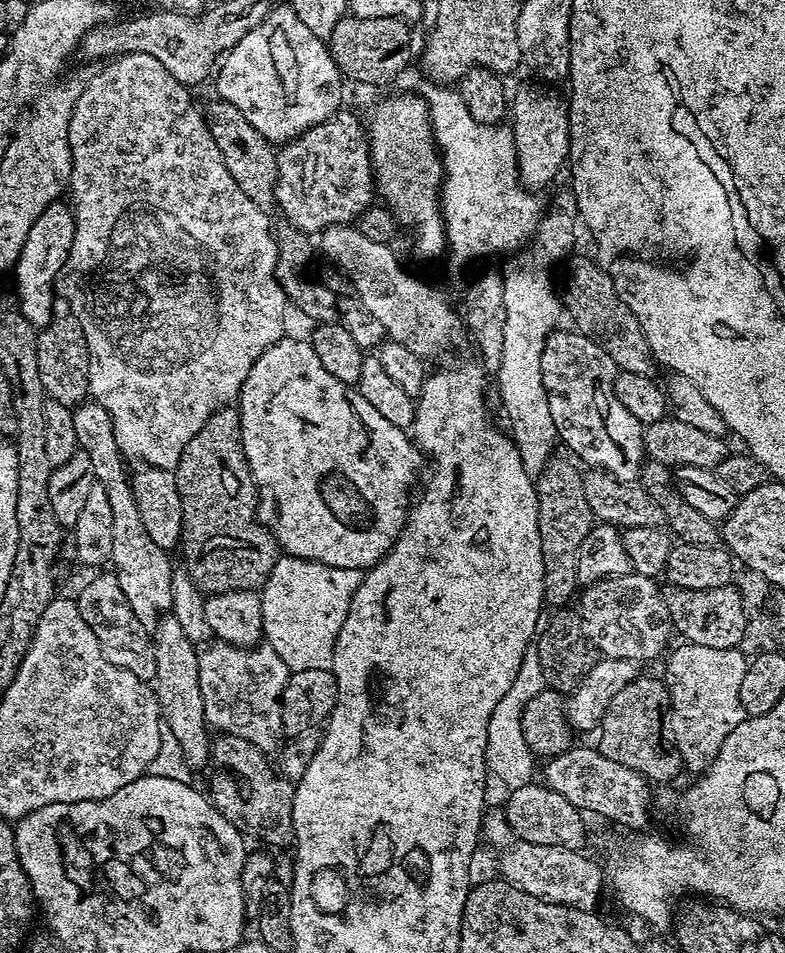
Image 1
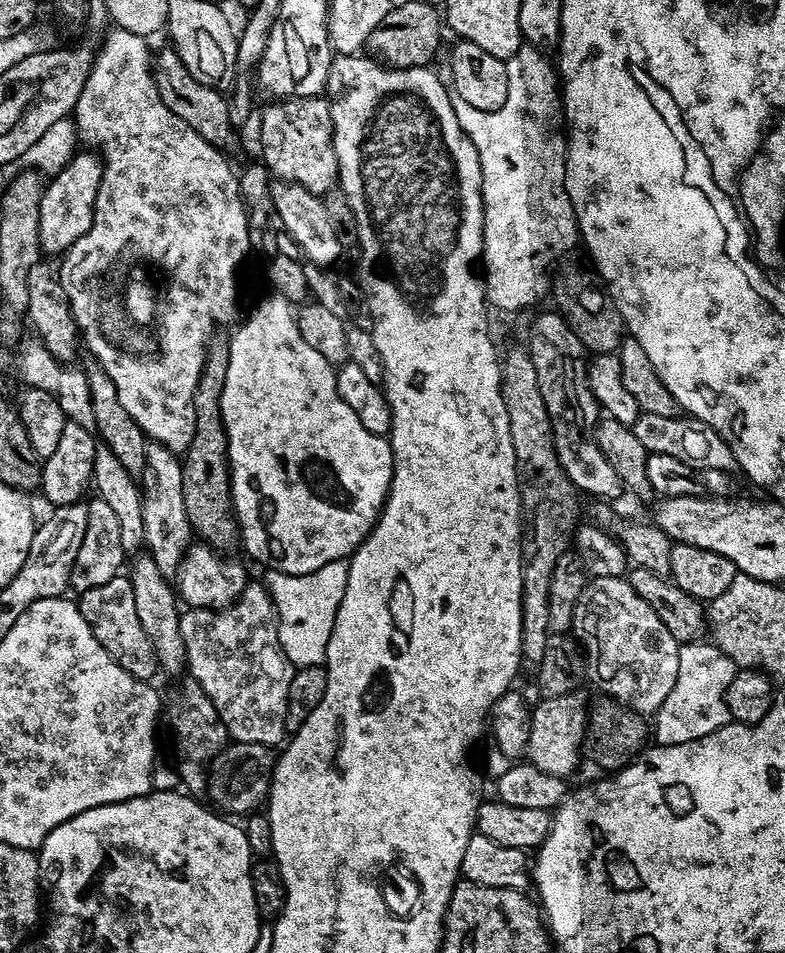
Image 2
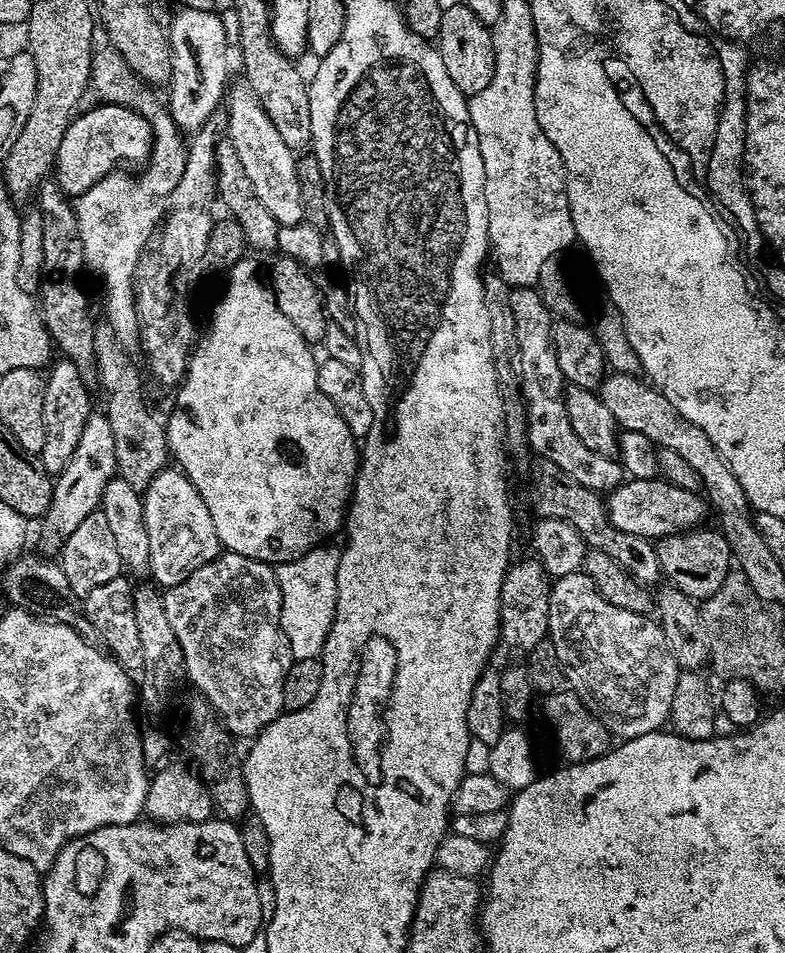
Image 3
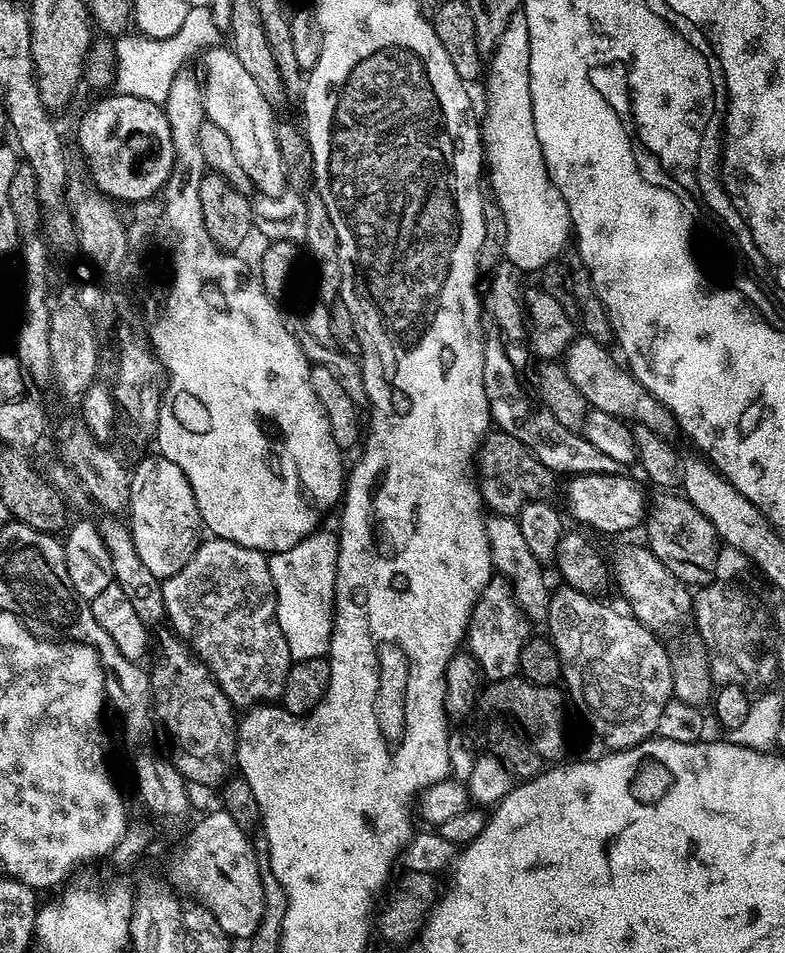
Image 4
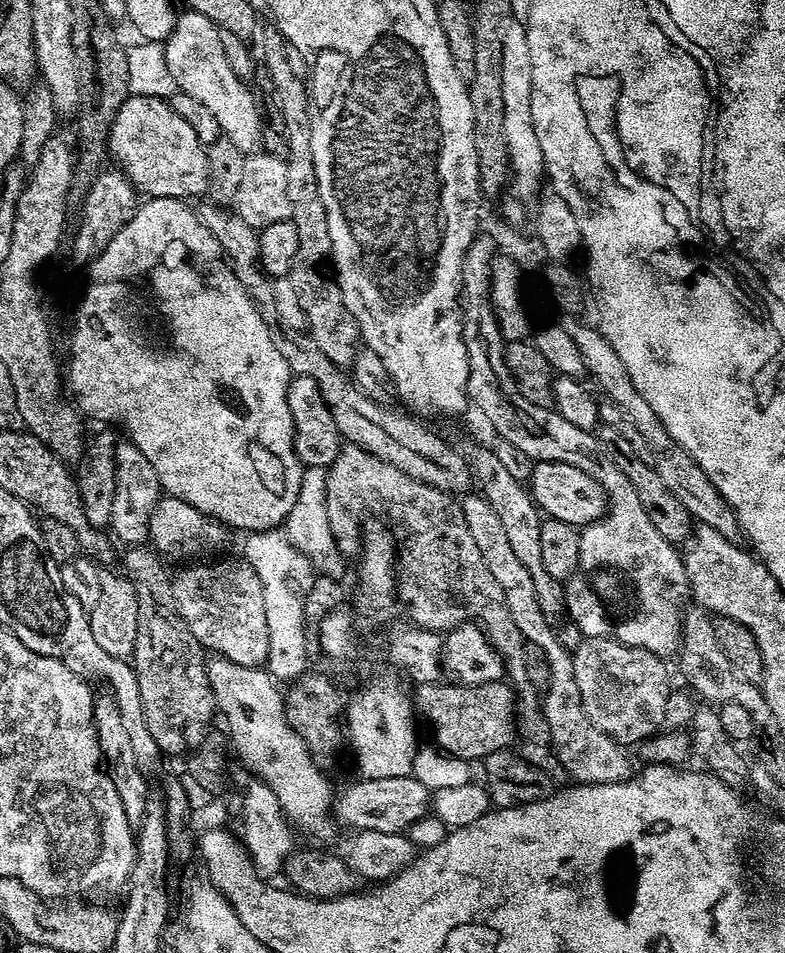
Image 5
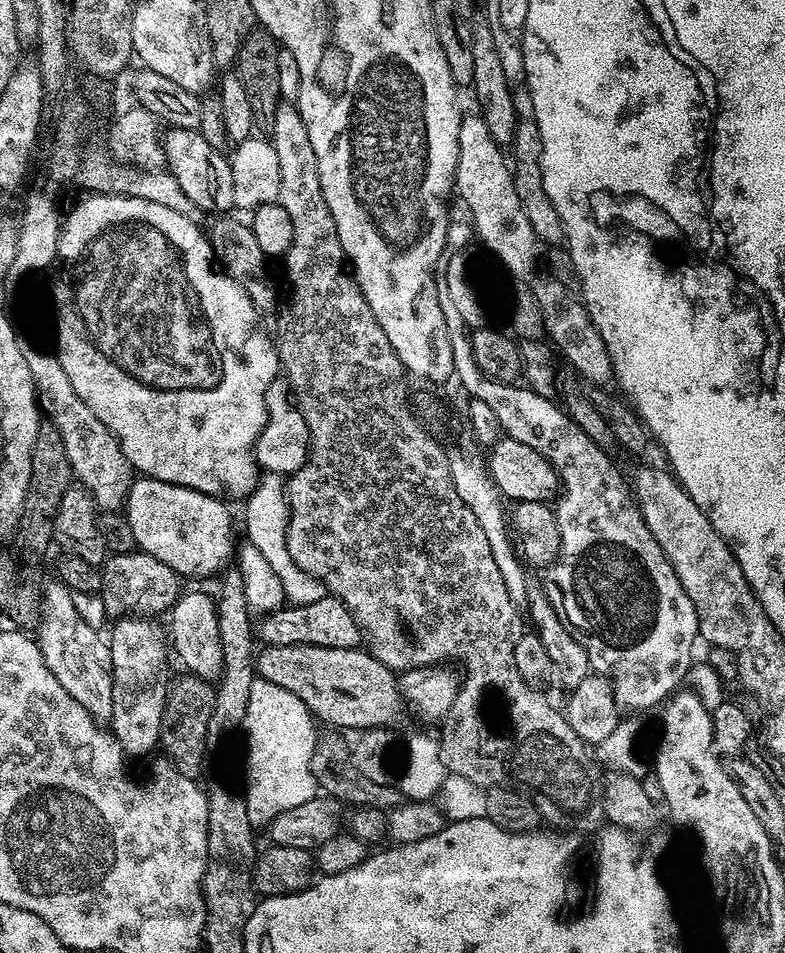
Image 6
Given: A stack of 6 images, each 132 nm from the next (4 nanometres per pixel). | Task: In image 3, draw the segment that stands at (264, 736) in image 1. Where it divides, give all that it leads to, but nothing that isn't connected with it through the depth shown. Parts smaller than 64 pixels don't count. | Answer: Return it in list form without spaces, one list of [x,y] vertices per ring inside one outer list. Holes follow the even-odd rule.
[[[224,550],[221,551],[220,555],[215,556],[206,566],[198,566],[198,570],[194,570],[194,574],[190,574],[182,582],[178,582],[178,586],[167,589],[163,593],[163,597],[166,618],[170,618],[170,627],[174,629],[174,634],[178,634],[178,638],[180,639],[187,679],[192,679],[193,686],[200,691],[197,693],[211,704],[221,724],[230,731],[233,737],[248,736],[247,738],[255,738],[259,736],[260,731],[266,726],[270,726],[270,722],[277,720],[285,711],[282,690],[286,682],[286,674],[294,662],[292,651],[290,650],[290,642],[280,625],[280,590],[275,567],[261,560],[246,558],[237,552]]]

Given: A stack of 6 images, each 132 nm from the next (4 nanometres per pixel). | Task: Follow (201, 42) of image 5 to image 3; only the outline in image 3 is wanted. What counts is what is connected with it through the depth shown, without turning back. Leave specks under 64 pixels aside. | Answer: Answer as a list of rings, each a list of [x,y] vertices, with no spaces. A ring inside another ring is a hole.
[[[240,82],[234,88],[226,96],[227,139],[232,140],[238,149],[238,158],[250,177],[254,194],[258,194],[258,202],[266,206],[280,226],[299,224],[304,220],[304,207],[302,190],[298,188],[297,153],[286,146],[286,142],[282,142],[282,134],[274,130],[274,122],[270,122],[266,110],[247,83]]]

